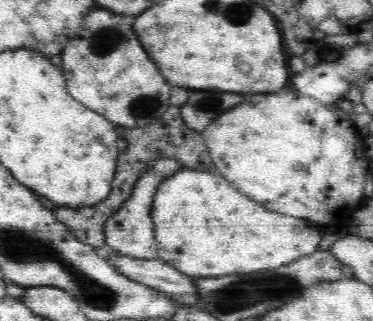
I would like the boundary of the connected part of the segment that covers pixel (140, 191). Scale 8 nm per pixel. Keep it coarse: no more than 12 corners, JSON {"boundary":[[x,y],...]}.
{"boundary":[[180,161],[147,163],[130,199],[105,221],[120,256],[157,258],[153,197]]}

